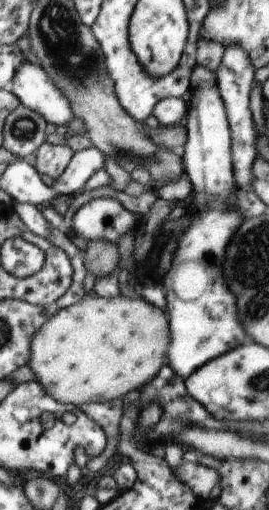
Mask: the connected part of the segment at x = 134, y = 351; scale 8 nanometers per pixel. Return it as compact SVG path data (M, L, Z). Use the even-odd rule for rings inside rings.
M137 295L116 297L84 296L80 303L56 311L50 319L31 338L31 355L28 369L34 374L35 381L52 399L62 403L82 405L82 403L100 403L121 398L126 391L140 387L150 381L158 369L160 361L167 358L168 343L171 342L168 331L168 315L165 310L156 309L152 303Z

